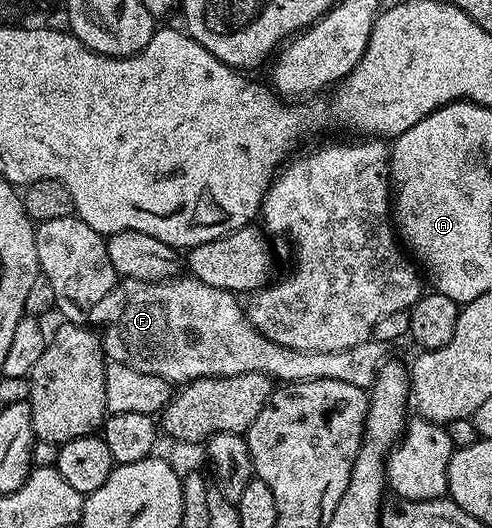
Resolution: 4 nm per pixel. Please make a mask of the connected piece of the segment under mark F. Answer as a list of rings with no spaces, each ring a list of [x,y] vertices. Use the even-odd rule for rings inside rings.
[[[178,275],[167,281],[126,280],[121,286],[114,286],[89,313],[91,317],[98,317],[101,322],[106,323],[105,333],[102,332],[101,338],[109,361],[135,367],[135,371],[143,371],[147,375],[159,375],[170,383],[188,383],[204,377],[262,373],[277,383],[339,379],[339,383],[351,383],[351,387],[366,391],[373,388],[377,372],[387,360],[386,342],[370,339],[343,351],[299,351],[283,347],[264,337],[249,322],[242,302],[237,301],[240,300],[236,293],[211,287],[192,275]]]

